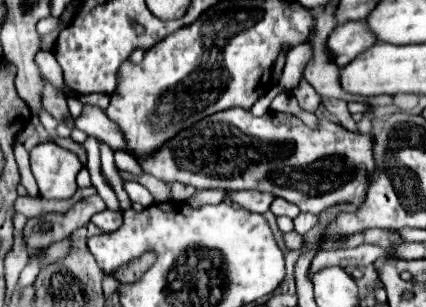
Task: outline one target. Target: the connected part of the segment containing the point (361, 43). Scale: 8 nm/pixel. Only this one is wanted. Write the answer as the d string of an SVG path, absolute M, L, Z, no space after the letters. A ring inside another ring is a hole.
M364 20L360 22L346 22L332 30L332 34L326 40L326 46L332 54L332 60L338 68L346 66L356 58L360 52L368 50L374 44L374 34L368 30Z

